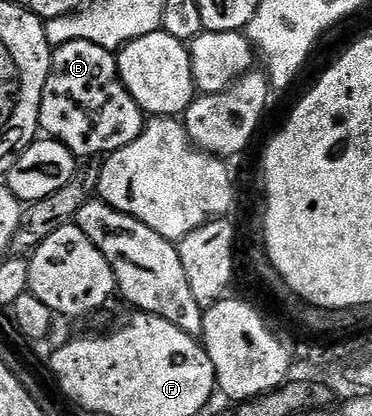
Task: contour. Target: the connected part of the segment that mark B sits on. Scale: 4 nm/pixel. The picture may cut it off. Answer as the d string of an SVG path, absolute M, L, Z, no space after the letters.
M70 41L66 45L55 48L52 52L50 73L46 77L46 89L42 89L42 105L40 106L40 131L49 139L65 143L73 155L100 155L107 157L118 149L130 145L130 141L138 141L138 137L146 126L144 110L130 97L126 85L120 80L116 55L102 45L94 45L94 41Z

